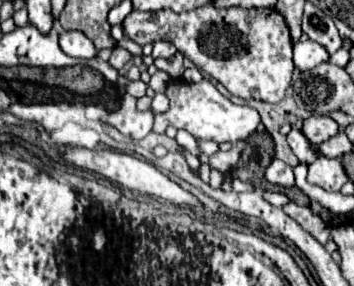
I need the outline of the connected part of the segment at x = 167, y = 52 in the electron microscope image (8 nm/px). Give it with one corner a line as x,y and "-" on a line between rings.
158,40
154,42
154,50
152,50
152,58
172,58
176,54
176,48
170,42

